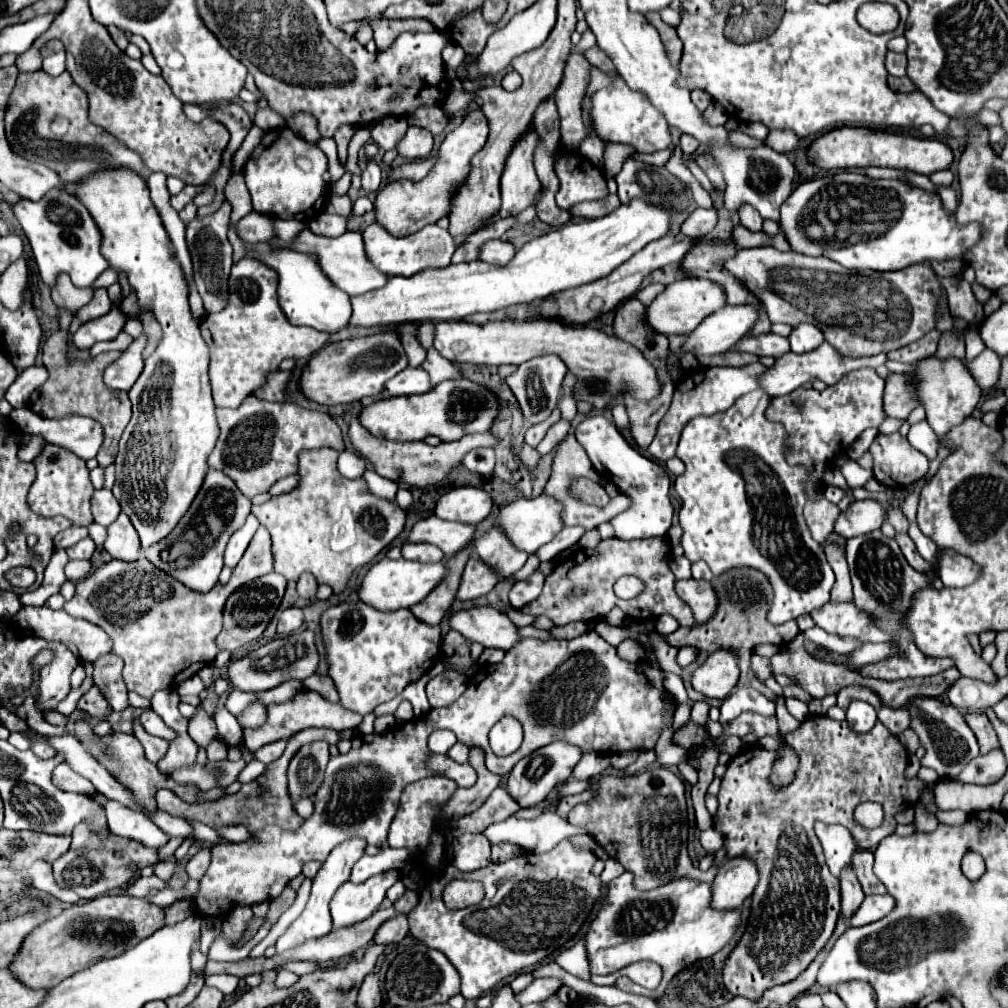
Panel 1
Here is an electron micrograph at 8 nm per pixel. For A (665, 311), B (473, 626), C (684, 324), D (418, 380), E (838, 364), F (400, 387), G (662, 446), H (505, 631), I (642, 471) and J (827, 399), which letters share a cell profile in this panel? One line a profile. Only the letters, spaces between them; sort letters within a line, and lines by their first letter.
A C
B H
D F
E
G
I
J

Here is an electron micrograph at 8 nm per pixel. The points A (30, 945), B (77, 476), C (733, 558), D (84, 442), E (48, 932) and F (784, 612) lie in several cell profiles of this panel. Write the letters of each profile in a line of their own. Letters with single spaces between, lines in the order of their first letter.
A E
B
C F
D

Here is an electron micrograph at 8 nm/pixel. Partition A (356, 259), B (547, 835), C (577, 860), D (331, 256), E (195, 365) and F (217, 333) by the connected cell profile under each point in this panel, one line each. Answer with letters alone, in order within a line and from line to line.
A D
B
C
E
F

